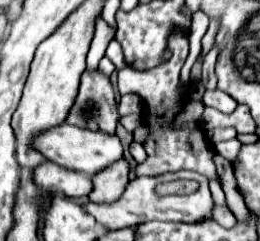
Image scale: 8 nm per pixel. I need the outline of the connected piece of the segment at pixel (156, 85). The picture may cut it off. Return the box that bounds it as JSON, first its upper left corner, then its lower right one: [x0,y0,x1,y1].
[119,31,217,177]

